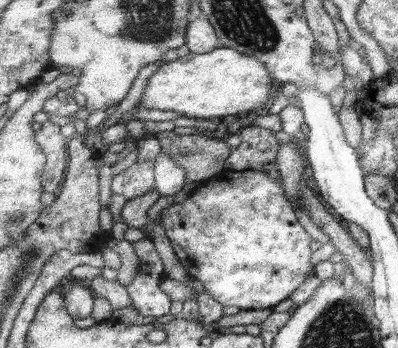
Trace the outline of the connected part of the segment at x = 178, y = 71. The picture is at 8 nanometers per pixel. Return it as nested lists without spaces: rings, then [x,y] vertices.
[[[221,46],[211,52],[190,52],[172,62],[160,63],[159,69],[148,78],[138,104],[146,109],[174,111],[198,119],[244,119],[252,109],[262,107],[268,99],[274,98],[278,89],[279,84],[262,59]]]

